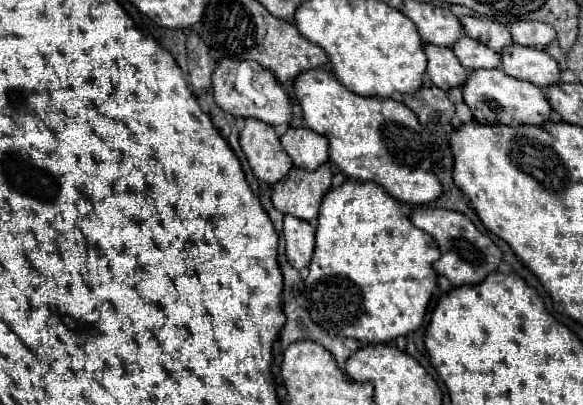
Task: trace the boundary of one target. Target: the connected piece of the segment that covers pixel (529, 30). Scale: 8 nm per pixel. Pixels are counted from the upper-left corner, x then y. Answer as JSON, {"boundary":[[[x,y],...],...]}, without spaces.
{"boundary":[[[516,21],[510,25],[510,33],[514,43],[534,49],[544,49],[556,39],[556,29],[538,21]]]}

